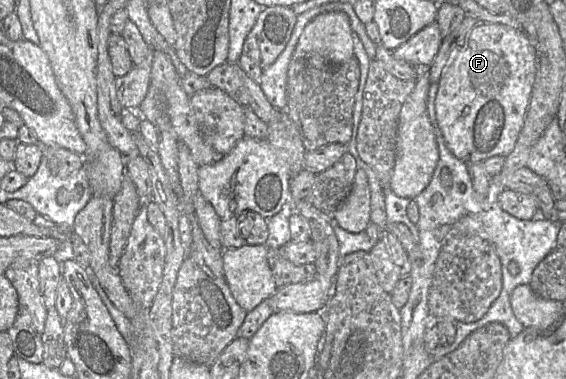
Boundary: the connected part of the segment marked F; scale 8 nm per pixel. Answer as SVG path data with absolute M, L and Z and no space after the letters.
M476 24L438 82L436 120L451 153L466 164L509 155L524 123L535 75L535 49L522 29Z

